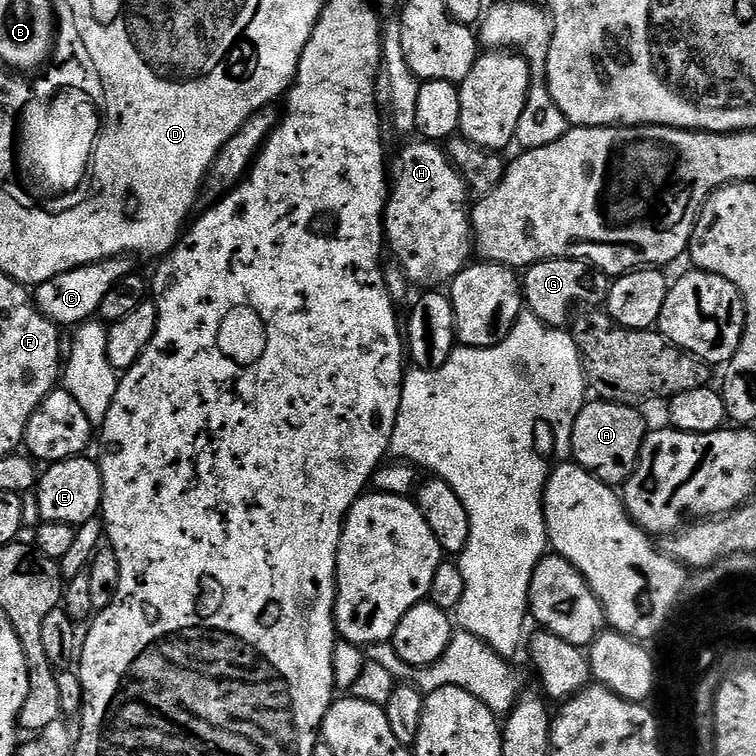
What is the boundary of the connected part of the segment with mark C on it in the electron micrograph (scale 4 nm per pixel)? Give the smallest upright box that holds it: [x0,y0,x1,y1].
[35,255,129,330]

